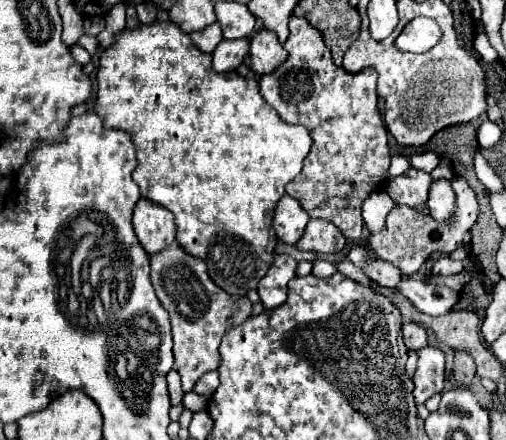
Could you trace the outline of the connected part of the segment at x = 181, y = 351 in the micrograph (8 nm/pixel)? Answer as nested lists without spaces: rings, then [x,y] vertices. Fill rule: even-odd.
[[[177,241],[169,249],[151,255],[151,283],[159,301],[169,311],[175,355],[173,369],[181,375],[183,391],[191,391],[203,373],[219,367],[221,337],[227,327],[243,323],[251,315],[251,301],[245,295],[231,297],[223,293],[207,275],[203,261],[183,253]]]

